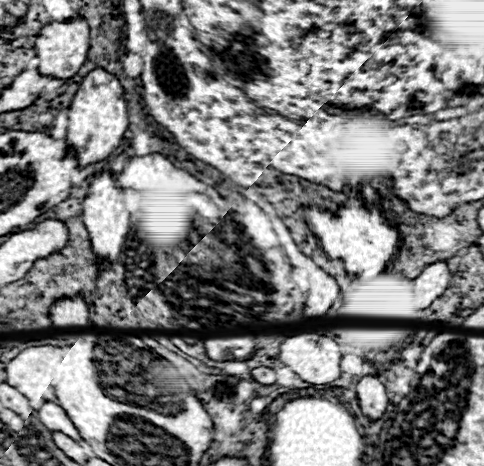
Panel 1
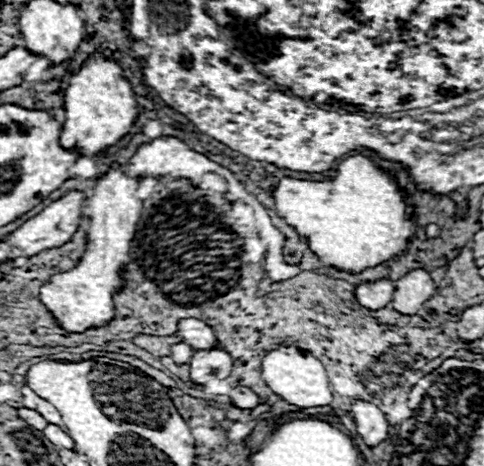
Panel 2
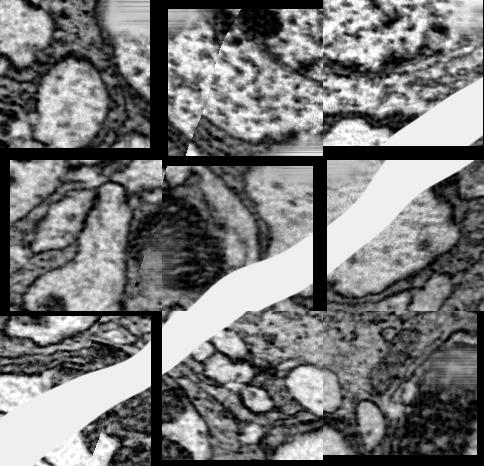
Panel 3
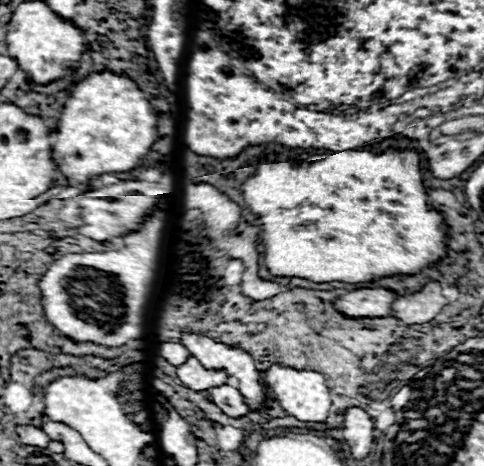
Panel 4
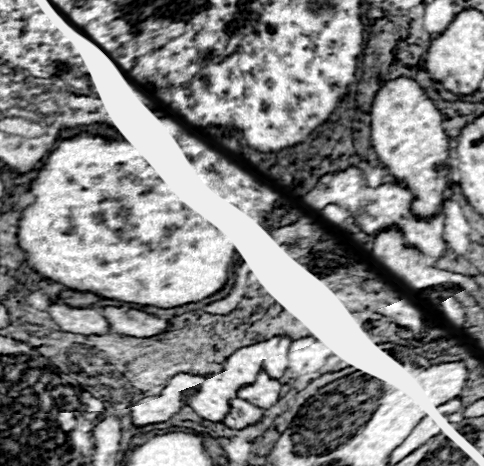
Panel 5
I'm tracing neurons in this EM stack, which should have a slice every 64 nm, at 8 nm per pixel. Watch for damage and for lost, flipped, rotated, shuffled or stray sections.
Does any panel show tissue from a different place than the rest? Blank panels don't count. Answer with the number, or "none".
none

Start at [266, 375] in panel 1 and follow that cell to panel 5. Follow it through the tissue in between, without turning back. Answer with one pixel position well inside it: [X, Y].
[241, 413]

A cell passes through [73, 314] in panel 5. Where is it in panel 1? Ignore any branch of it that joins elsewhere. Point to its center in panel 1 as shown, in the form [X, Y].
[430, 285]

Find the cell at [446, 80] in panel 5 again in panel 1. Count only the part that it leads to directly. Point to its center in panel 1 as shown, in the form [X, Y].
[63, 50]

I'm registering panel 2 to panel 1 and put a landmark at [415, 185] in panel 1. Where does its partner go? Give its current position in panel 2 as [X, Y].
[417, 173]

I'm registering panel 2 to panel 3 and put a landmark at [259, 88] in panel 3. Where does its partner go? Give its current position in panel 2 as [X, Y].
[258, 106]

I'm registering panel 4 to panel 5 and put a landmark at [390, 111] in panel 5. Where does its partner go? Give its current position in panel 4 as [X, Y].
[124, 113]

